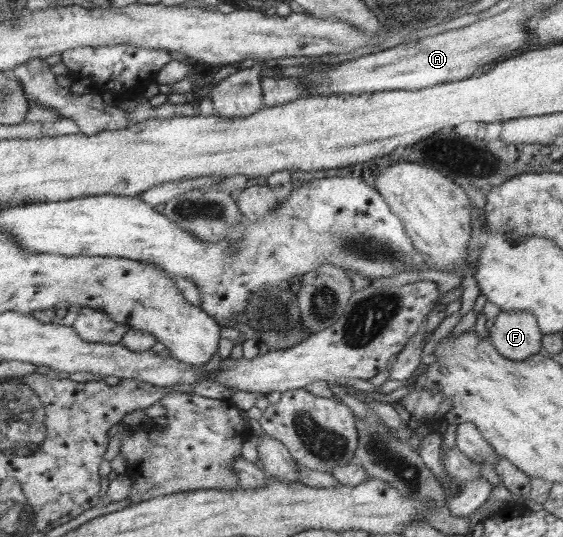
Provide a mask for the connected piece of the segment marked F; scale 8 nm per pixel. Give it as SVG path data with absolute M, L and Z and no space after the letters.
M501 311L489 328L496 351L511 360L522 361L538 354L542 336L534 315L526 311Z

